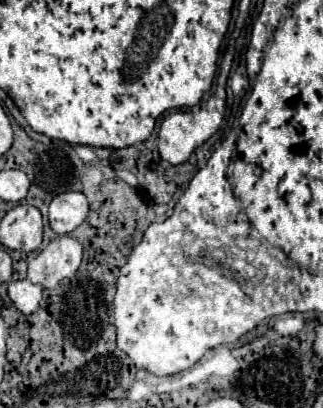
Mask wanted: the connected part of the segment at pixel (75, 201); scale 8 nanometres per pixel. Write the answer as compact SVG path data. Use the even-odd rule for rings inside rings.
M63 192L49 204L49 226L55 234L69 234L83 224L89 212L89 202L81 192Z

